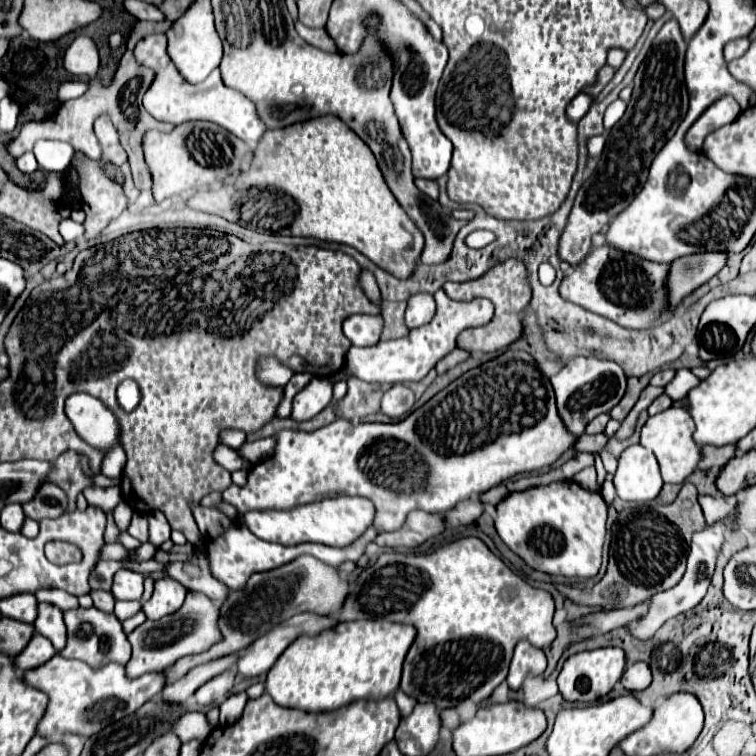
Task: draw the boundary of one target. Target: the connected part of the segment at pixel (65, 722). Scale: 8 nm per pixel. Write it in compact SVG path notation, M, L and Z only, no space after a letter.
M53 655L41 667L23 673L23 681L29 687L43 691L49 697L45 715L37 723L37 735L45 739L61 739L67 733L91 737L107 725L109 717L123 717L137 711L145 701L157 695L165 683L165 673L149 673L137 679L129 679L125 675L125 667L117 663L109 663L99 671L93 671L89 665L65 659L61 655Z

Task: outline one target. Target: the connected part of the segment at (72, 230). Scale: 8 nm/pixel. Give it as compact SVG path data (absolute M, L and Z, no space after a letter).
M63 221L59 225L59 233L61 233L61 237L65 241L75 241L77 237L83 235L83 227L79 223L75 223L75 221Z

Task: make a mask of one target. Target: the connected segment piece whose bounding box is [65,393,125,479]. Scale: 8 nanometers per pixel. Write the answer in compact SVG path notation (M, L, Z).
M73 393L67 403L65 403L65 413L69 417L69 421L73 423L77 435L89 443L91 447L99 449L105 453L103 457L103 465L101 465L101 473L109 479L119 479L125 467L125 451L121 447L121 429L119 423L107 423L109 417L109 409L105 403L101 403L97 397L89 395L89 393Z

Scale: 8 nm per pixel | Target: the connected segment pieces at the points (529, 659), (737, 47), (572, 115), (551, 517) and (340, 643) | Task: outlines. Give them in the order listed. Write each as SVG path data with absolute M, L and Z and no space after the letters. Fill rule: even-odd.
M521 641L517 643L515 647L515 655L513 655L513 661L511 661L511 669L509 669L509 675L507 675L507 683L511 689L519 689L523 679L529 675L529 673L543 673L547 667L547 659L545 659L545 653L537 647L533 647L531 643L527 641Z
M741 37L741 39L735 39L735 41L729 41L729 43L725 45L725 49L723 49L723 57L725 57L725 61L729 63L729 61L741 57L747 49L749 49L749 39L747 39L747 37Z
M579 93L579 95L569 103L569 107L567 107L567 117L569 117L569 121L577 123L579 119L583 119L591 105L593 105L593 97L591 97L589 93Z
M561 481L545 487L531 487L521 493L509 493L497 505L495 529L499 537L505 541L505 545L533 569L539 569L551 575L589 579L589 577L595 577L601 567L605 521L607 521L607 505L599 493L589 493L581 489L575 481Z
M345 621L321 635L297 637L269 669L265 691L277 705L333 711L357 699L385 699L397 691L403 659L415 639L413 625L391 621Z

